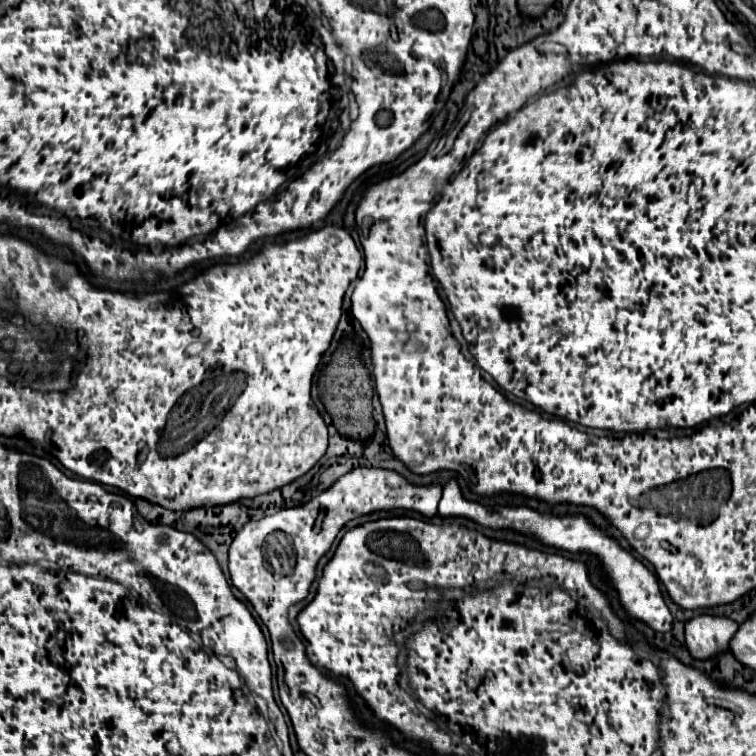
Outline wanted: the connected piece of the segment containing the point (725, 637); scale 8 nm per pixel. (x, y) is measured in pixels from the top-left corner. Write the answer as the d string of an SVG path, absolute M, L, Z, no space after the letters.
M698 616L686 624L686 646L696 660L710 660L730 650L736 622L726 616Z

